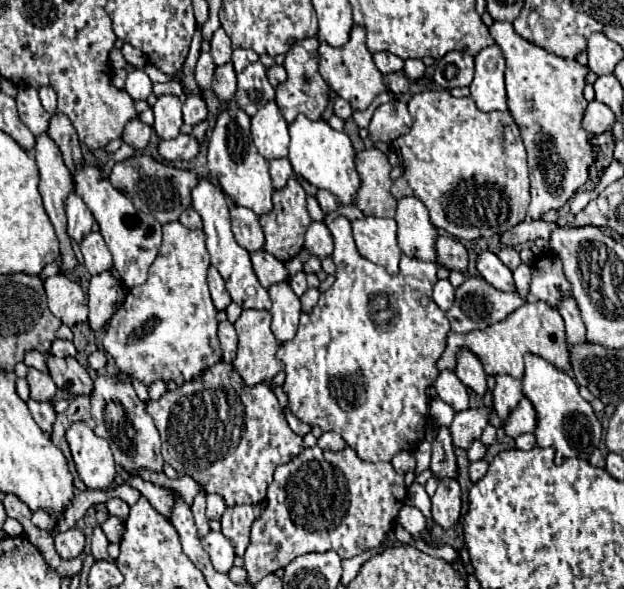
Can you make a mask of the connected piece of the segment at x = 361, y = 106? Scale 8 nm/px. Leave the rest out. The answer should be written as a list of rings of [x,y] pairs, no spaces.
[[[353,26],[349,40],[345,46],[329,46],[327,42],[319,42],[319,72],[325,78],[325,82],[329,84],[329,88],[339,94],[341,98],[345,98],[353,110],[367,110],[369,104],[373,102],[375,96],[379,96],[381,92],[385,92],[385,84],[383,84],[383,74],[377,70],[371,52],[365,46],[365,26]]]

